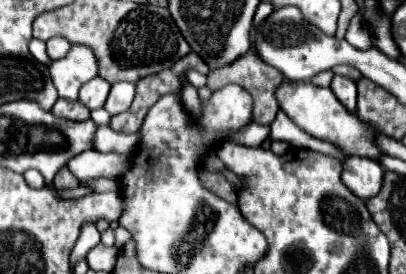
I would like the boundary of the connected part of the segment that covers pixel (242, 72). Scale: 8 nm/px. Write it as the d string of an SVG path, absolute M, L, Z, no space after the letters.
M250 46L250 52L246 52L242 58L238 58L236 62L218 68L214 72L208 74L208 88L212 92L216 92L218 88L224 88L228 84L238 84L244 90L250 92L252 100L254 100L254 110L252 110L252 122L256 124L272 124L276 112L278 112L278 100L276 100L276 86L280 86L284 82L284 76L280 70L274 70L270 64L266 64L264 60L260 60L256 46Z

